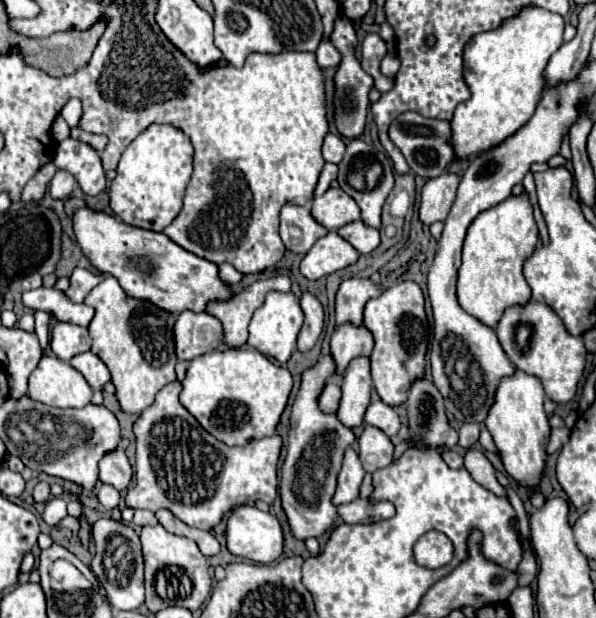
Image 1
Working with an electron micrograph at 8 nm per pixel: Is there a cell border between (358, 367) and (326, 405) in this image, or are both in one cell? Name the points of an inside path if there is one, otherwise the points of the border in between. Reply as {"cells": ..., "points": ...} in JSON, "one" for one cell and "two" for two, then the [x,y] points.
{"cells":"two","points":[[336,412],[339,409],[339,404],[342,398],[341,383],[338,379]]}

